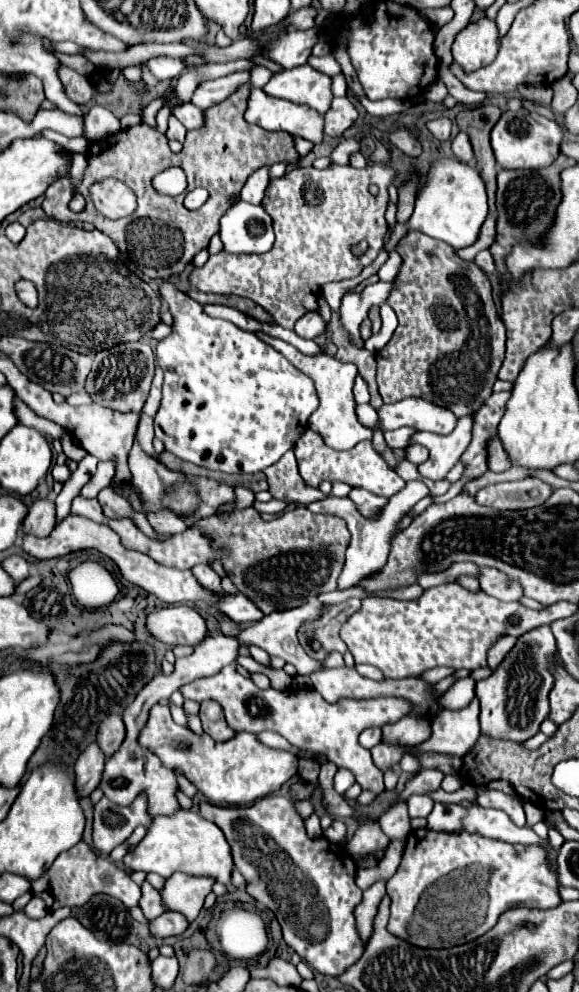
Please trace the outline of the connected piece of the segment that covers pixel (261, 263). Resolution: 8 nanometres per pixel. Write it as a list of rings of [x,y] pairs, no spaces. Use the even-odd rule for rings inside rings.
[[[329,164],[325,170],[315,170],[313,166],[293,168],[281,178],[273,178],[267,186],[263,208],[273,218],[277,236],[275,246],[265,254],[231,254],[225,250],[211,254],[201,268],[193,268],[193,272],[189,274],[189,284],[201,292],[245,296],[265,308],[279,326],[293,328],[299,316],[315,312],[319,308],[317,300],[321,296],[323,284],[355,278],[377,258],[387,232],[385,212],[389,204],[389,186],[393,184],[395,176],[397,172],[389,164],[371,164],[365,168]],[[361,240],[367,240],[369,246],[361,256],[355,256],[351,250]]]

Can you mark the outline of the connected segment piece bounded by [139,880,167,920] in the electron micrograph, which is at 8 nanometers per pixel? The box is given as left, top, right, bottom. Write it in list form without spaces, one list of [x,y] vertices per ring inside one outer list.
[[[147,880],[143,882],[141,890],[143,890],[143,898],[141,898],[139,906],[141,906],[143,914],[145,914],[149,920],[155,920],[157,916],[161,916],[161,914],[167,910],[167,908],[163,906],[163,898],[161,898],[159,890],[155,890]]]

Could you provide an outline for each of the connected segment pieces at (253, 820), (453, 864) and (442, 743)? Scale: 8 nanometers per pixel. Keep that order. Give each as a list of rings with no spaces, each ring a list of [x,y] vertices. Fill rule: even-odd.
[[[267,796],[251,804],[249,808],[229,808],[229,806],[213,806],[207,802],[199,804],[199,812],[203,818],[217,824],[233,854],[235,868],[245,878],[245,890],[249,896],[253,896],[257,902],[273,910],[277,916],[285,942],[317,972],[325,976],[341,976],[343,970],[349,968],[349,964],[359,960],[359,934],[355,928],[355,914],[353,910],[362,900],[363,891],[355,884],[357,866],[351,854],[345,850],[345,846],[335,844],[321,838],[309,838],[305,830],[305,822],[287,802],[283,796]]]
[[[427,828],[409,832],[401,864],[397,872],[387,880],[387,896],[391,898],[391,918],[389,918],[387,930],[391,930],[391,934],[415,946],[425,946],[425,948],[445,948],[445,946],[453,948],[457,944],[471,942],[483,936],[487,930],[491,930],[497,924],[499,916],[505,910],[515,908],[515,906],[555,908],[561,904],[557,870],[547,860],[547,852],[543,848],[511,846],[507,842],[495,842],[495,840],[483,838],[481,834],[433,832]],[[431,892],[437,892],[435,898],[437,896],[441,898],[443,894],[445,904],[429,906],[429,898],[433,898]]]
[[[473,700],[467,708],[457,712],[441,712],[433,718],[433,734],[423,744],[415,746],[421,752],[455,754],[463,757],[481,734],[479,704]]]

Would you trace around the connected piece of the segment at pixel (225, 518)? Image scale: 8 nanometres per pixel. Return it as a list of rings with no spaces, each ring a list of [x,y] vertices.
[[[301,506],[285,510],[283,516],[271,522],[265,522],[255,508],[241,508],[241,510],[231,510],[227,514],[213,514],[211,518],[203,518],[195,522],[195,526],[211,534],[215,548],[231,550],[223,556],[223,568],[233,580],[233,584],[239,588],[239,592],[251,598],[251,602],[255,602],[259,610],[263,610],[263,614],[271,614],[273,610],[295,608],[293,602],[301,606],[303,602],[307,602],[317,594],[333,592],[337,588],[337,578],[343,570],[345,550],[351,538],[345,520],[325,514],[313,514]]]

